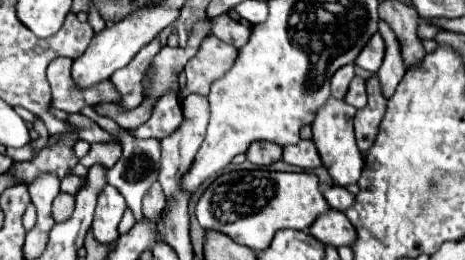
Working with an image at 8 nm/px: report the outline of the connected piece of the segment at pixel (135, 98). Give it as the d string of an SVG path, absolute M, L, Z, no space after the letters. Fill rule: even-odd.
M155 38L125 68L117 70L111 76L113 84L121 92L119 106L123 106L123 108L129 110L129 108L135 108L135 106L139 106L143 102L143 86L141 86L143 72L147 72L149 64L153 62L153 58L155 58L155 54L159 50L161 50L161 42L159 42L159 38Z

